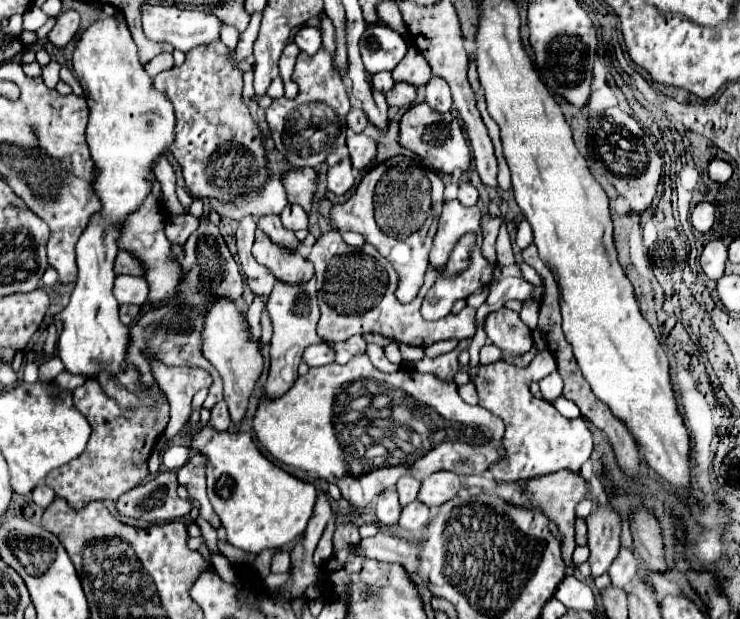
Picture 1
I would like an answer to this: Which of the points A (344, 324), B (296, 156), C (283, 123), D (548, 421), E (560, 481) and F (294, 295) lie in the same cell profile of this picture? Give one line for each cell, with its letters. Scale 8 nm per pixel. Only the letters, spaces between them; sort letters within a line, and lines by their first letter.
A
B C
D
E
F

